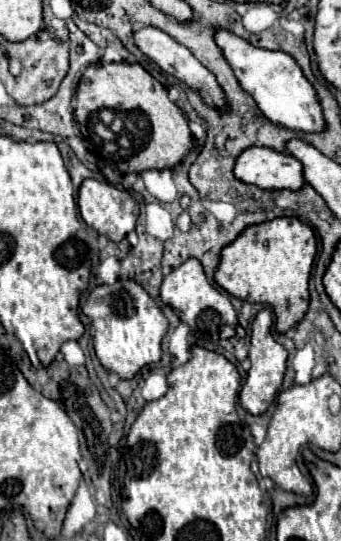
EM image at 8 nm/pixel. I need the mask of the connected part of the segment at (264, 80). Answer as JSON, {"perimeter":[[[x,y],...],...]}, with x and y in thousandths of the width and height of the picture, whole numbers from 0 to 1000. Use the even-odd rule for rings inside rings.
{"perimeter":[[[654,50],[630,57],[625,72],[636,87],[648,87],[648,98],[677,120],[707,161],[748,183],[748,190],[760,194],[760,201],[795,227],[842,235],[842,238],[865,238],[865,242],[900,242],[900,246],[947,238],[953,224],[947,224],[947,209],[941,209],[924,165],[894,146],[877,120],[848,98],[742,87],[730,76],[718,76],[713,68]]]}

